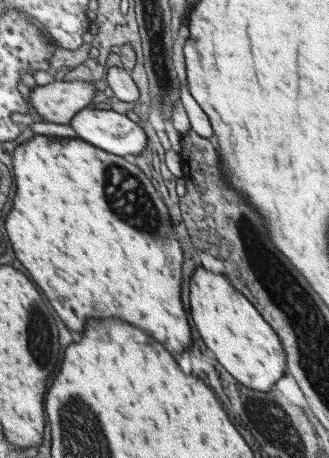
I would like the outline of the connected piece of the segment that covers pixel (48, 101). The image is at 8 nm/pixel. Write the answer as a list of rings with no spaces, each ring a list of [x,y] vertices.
[[[52,81],[36,86],[29,99],[33,109],[43,120],[57,124],[71,124],[76,114],[89,107],[97,94],[93,81]]]

